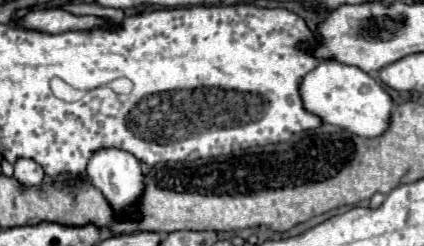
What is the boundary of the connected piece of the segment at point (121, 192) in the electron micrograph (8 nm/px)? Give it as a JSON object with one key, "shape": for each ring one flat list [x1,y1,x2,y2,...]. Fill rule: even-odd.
{"shape":[[100,148,90,158,86,172,88,172,92,184,108,198,110,206,116,212,128,212,132,218,138,218,136,200,140,198,140,194,144,190,144,180,142,180,140,162,136,160,134,154,130,154,126,150,120,150,120,148]]}

